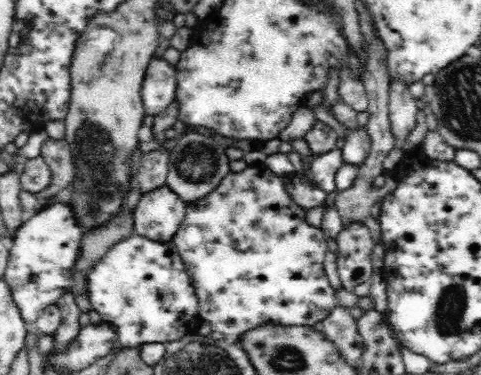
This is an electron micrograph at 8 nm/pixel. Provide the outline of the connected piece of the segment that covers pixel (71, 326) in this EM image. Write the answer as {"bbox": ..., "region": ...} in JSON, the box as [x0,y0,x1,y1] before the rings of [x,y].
{"bbox":[53,292,81,351],"region":[[[66,292],[57,301],[56,305],[61,310],[61,323],[58,330],[53,334],[55,336],[53,350],[62,351],[67,348],[68,342],[72,342],[80,332],[81,327],[78,316],[81,312],[71,292]]]}

